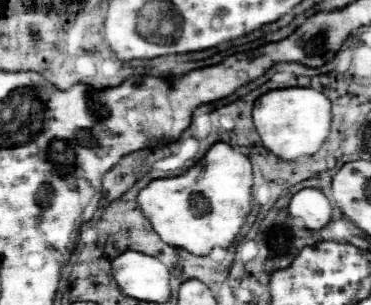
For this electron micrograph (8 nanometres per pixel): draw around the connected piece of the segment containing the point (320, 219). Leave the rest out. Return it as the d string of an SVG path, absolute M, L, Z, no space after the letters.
M301 189L289 201L289 213L293 217L299 217L307 229L321 229L321 227L325 227L331 221L331 211L333 211L331 203L329 203L329 199L325 197L325 193L321 189Z

